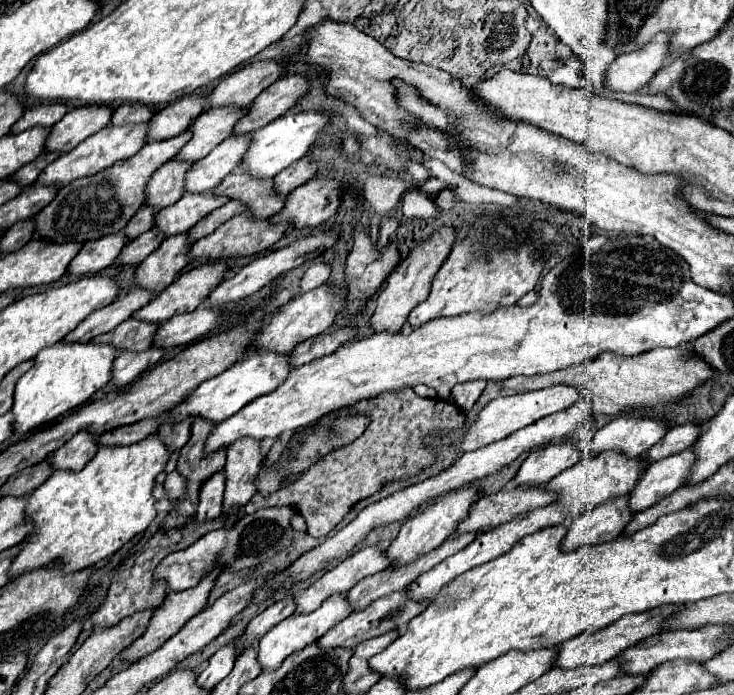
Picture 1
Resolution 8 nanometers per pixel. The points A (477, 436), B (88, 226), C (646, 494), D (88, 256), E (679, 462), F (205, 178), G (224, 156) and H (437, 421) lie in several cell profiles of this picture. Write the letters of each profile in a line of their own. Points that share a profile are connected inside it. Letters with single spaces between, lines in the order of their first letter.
A
B
C E
D
F G
H

